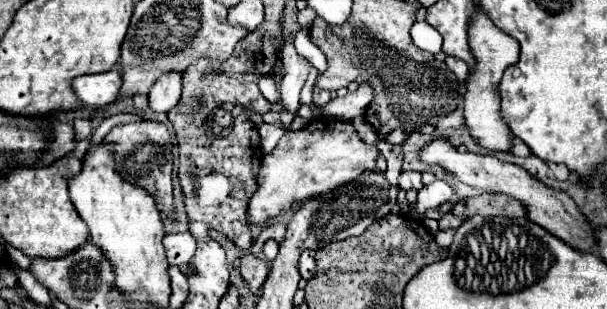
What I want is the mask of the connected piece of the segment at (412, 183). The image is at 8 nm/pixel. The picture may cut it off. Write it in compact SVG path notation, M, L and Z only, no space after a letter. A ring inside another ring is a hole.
M402 171L400 177L398 177L398 185L404 189L404 191L410 191L410 189L422 189L422 181L420 181L420 173L416 171Z

